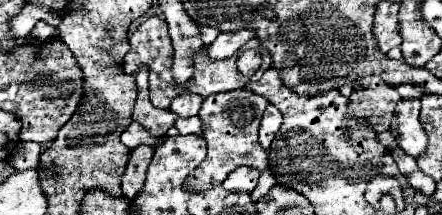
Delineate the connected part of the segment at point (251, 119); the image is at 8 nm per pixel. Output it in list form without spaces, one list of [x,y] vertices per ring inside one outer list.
[[[236,89],[226,93],[228,103],[226,109],[222,107],[222,93],[206,97],[200,109],[200,119],[202,119],[202,137],[208,141],[208,155],[200,163],[200,167],[192,173],[192,179],[188,181],[188,187],[198,187],[198,185],[210,185],[210,183],[222,183],[226,175],[240,167],[240,165],[250,165],[264,173],[268,169],[268,155],[262,149],[258,141],[258,125],[260,125],[260,115],[264,113],[264,107],[268,101],[248,89]]]

